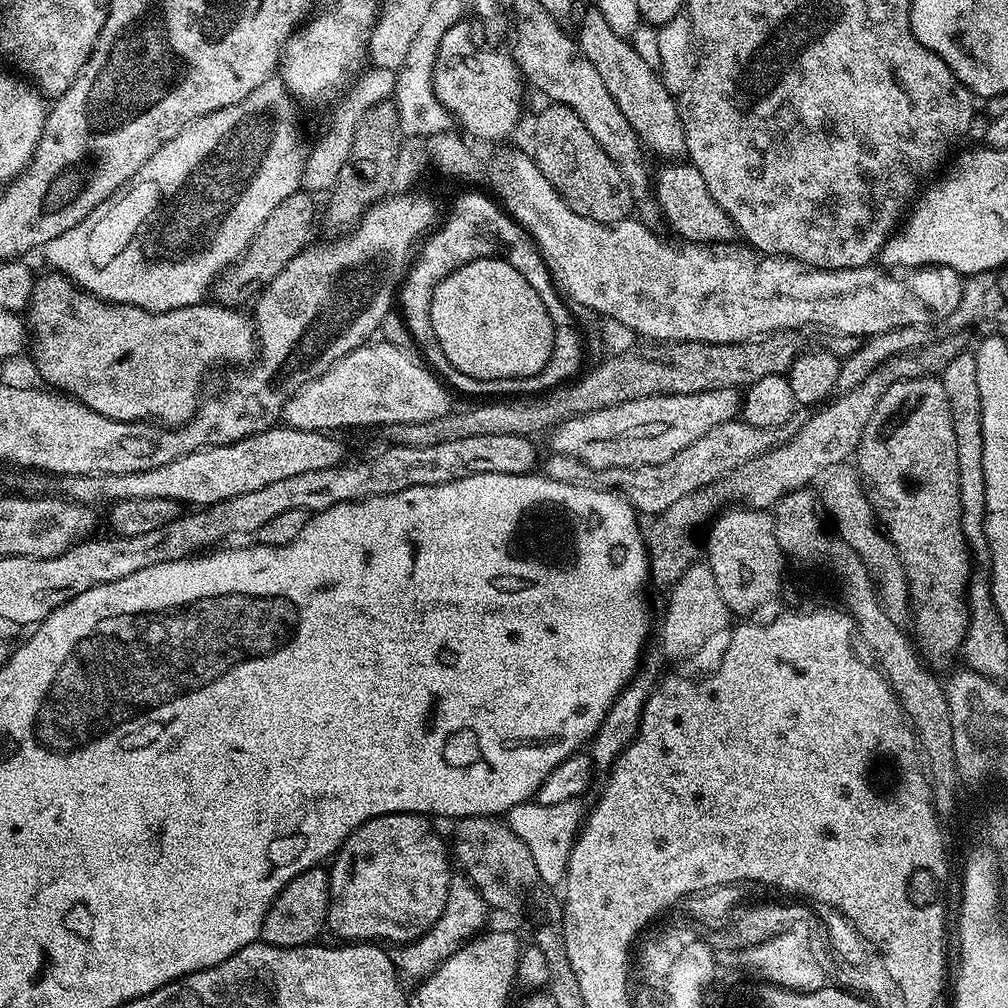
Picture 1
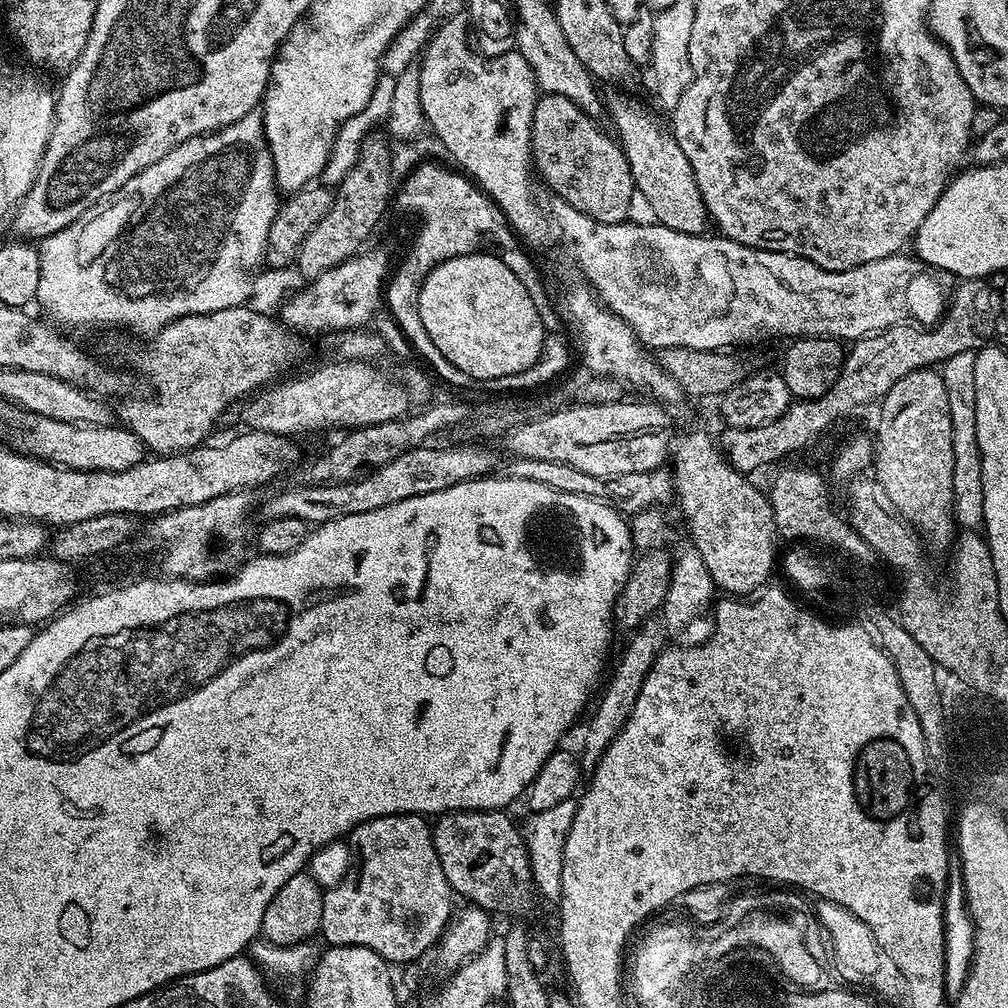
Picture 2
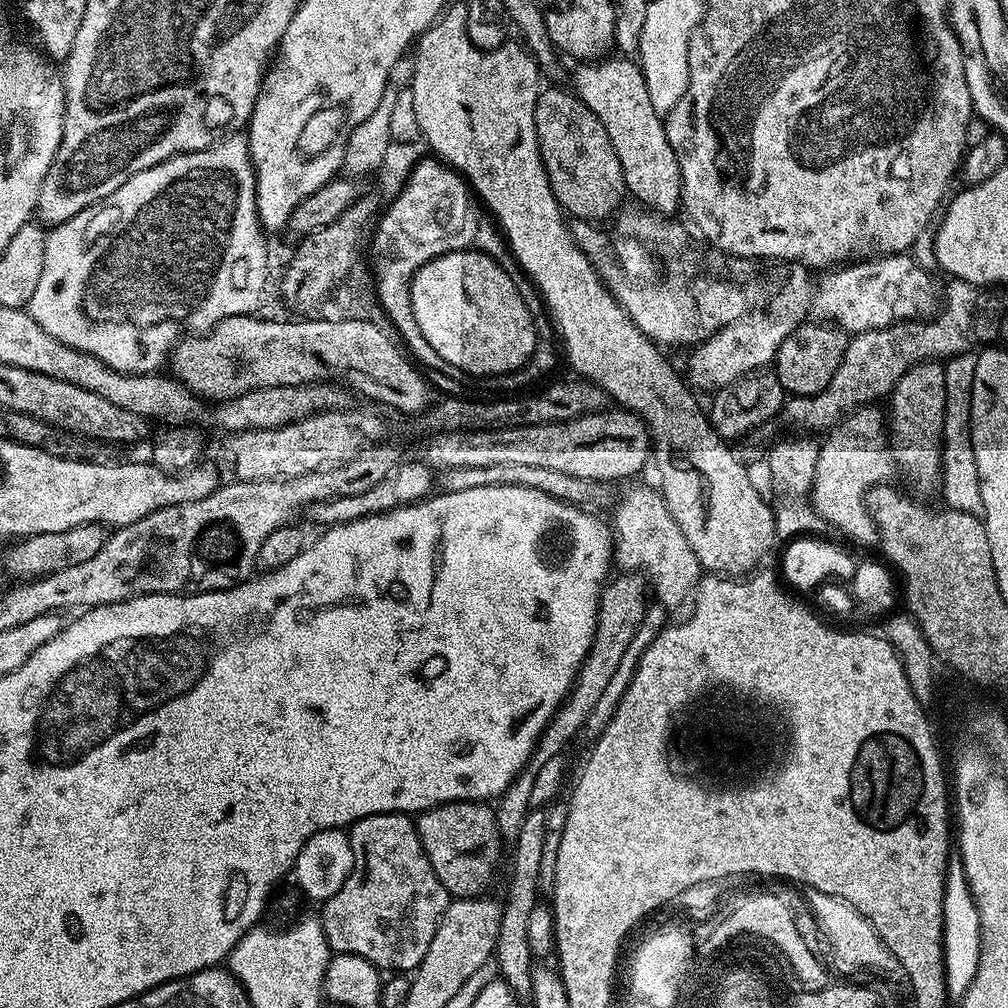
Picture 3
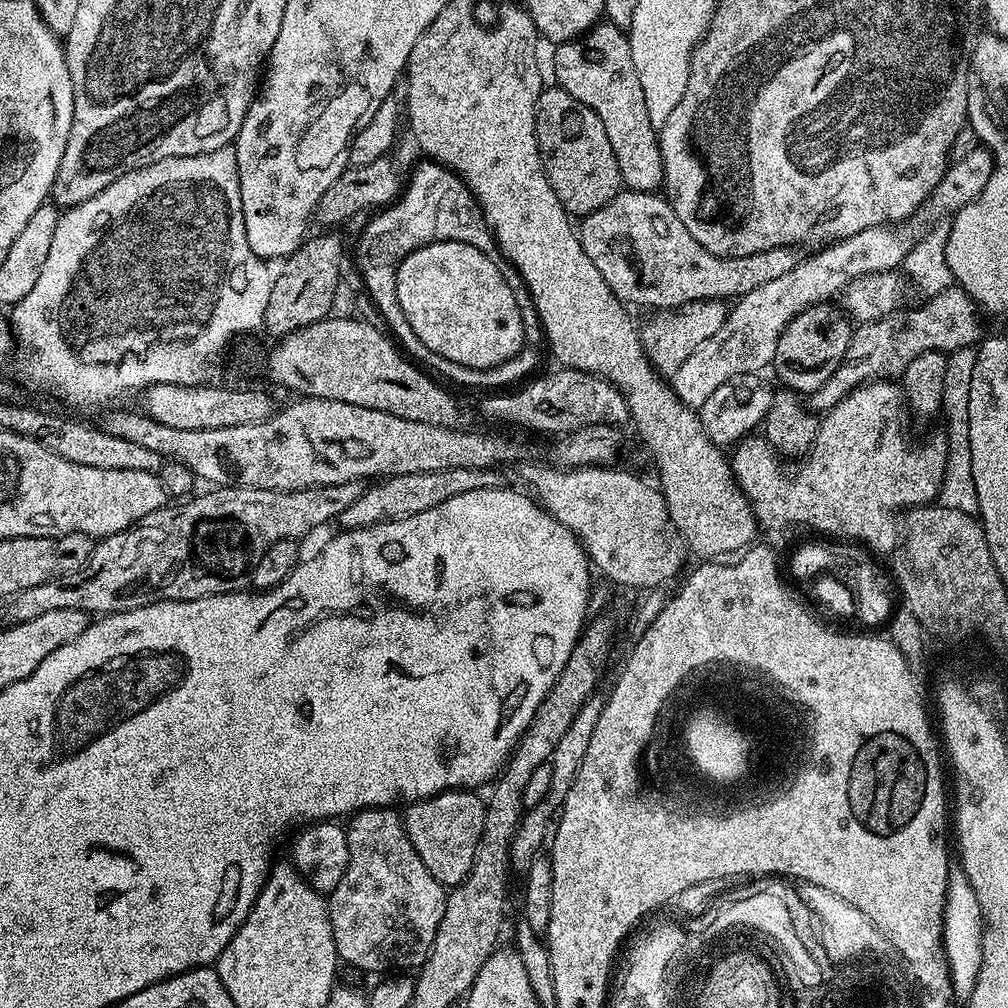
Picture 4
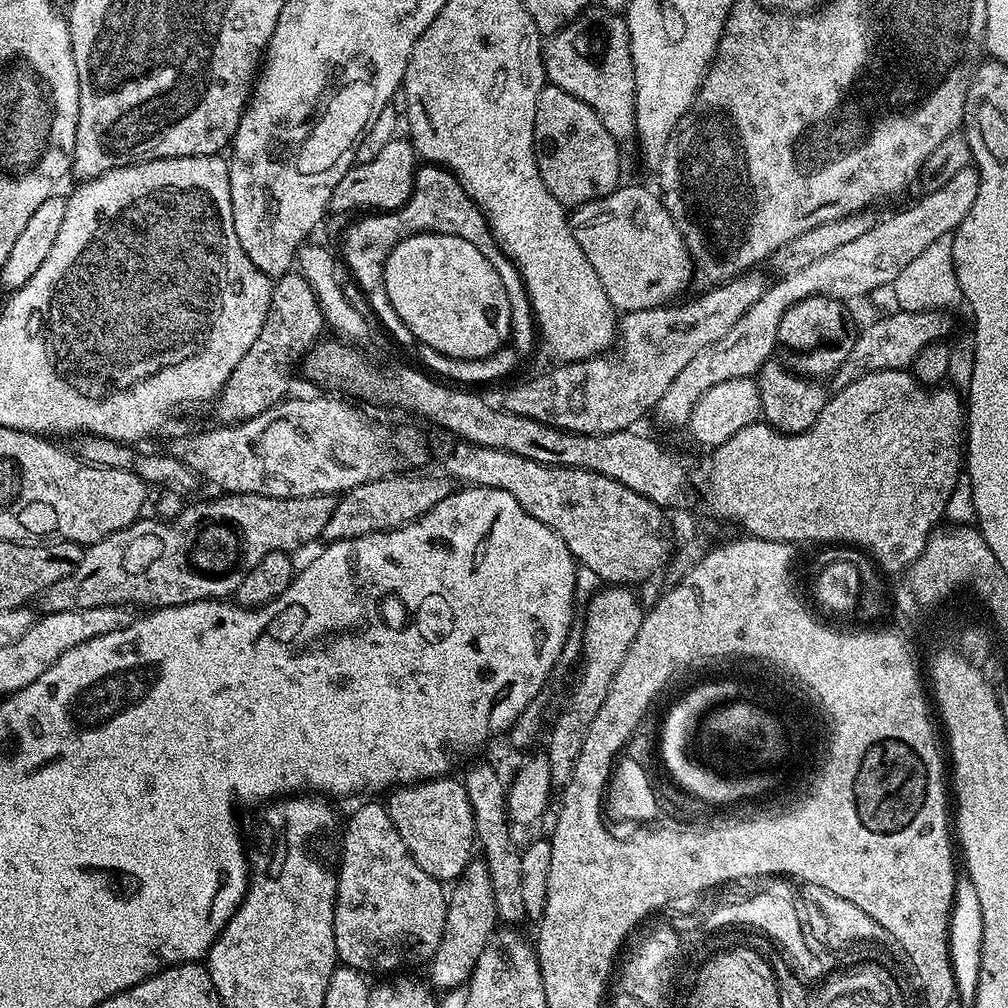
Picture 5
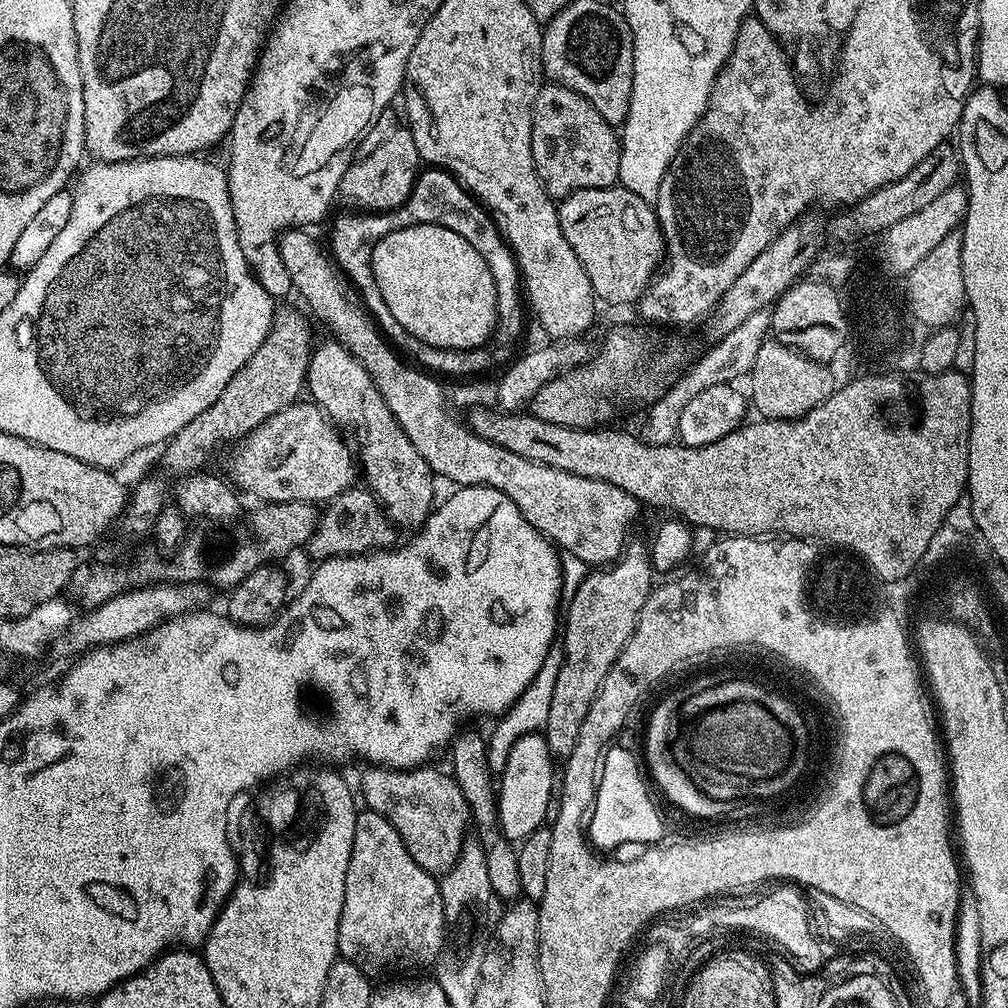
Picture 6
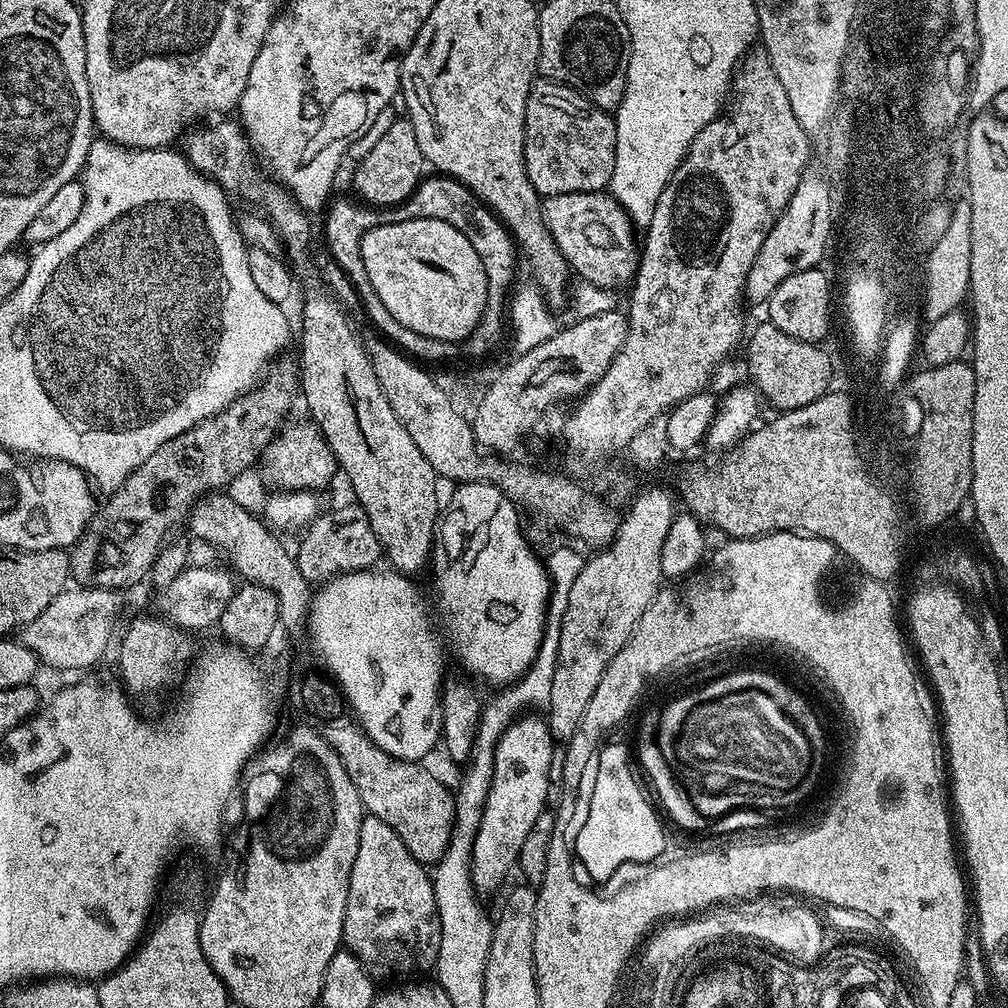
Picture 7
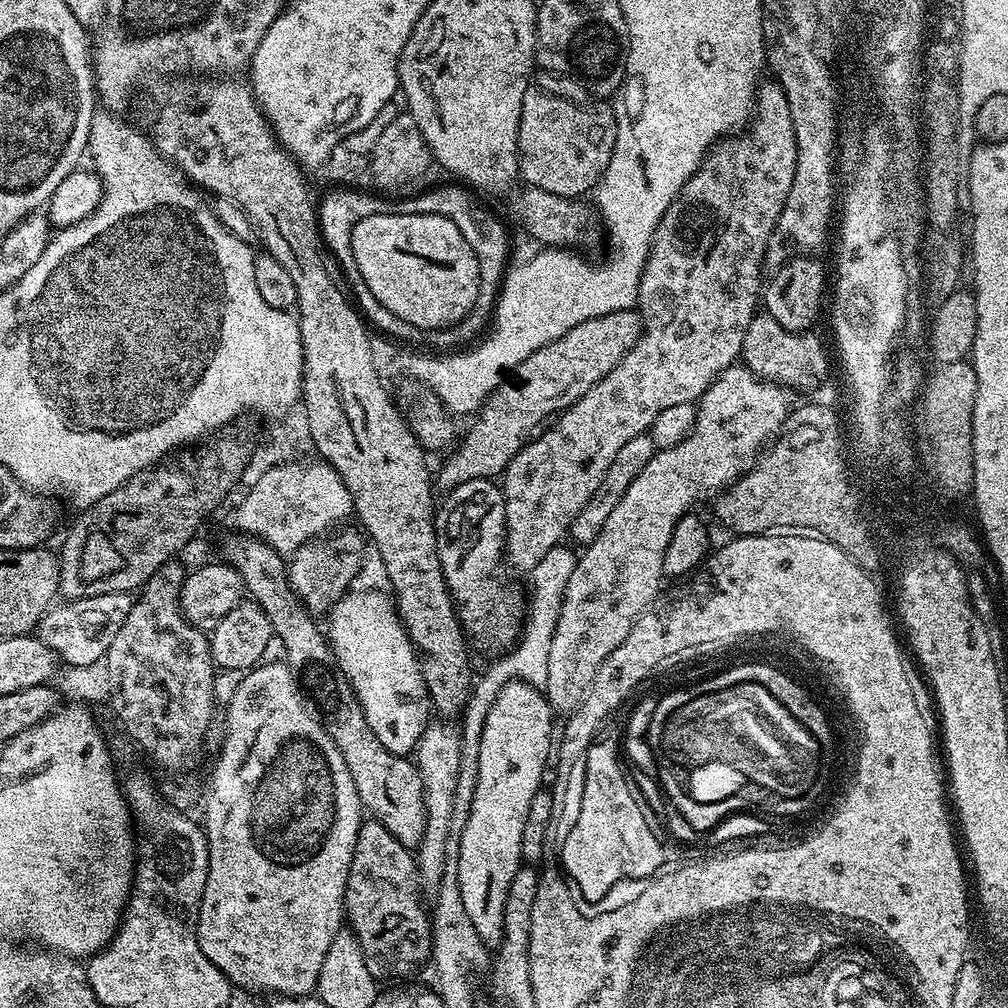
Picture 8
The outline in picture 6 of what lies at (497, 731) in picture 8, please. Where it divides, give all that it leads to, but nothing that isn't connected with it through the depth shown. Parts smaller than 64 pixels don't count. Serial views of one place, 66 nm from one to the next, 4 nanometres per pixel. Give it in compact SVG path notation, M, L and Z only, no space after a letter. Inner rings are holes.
M543 735L520 736L514 742L508 759L503 761L504 773L498 776L498 818L500 831L511 842L521 842L549 819L548 760L550 753Z

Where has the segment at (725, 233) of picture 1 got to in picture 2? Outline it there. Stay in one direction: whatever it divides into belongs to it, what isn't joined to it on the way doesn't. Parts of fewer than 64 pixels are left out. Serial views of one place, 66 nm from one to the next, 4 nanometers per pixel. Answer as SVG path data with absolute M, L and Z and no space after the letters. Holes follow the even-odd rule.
M620 92L607 97L606 112L608 116L612 115L615 139L626 154L626 162L630 162L635 191L656 215L653 216L655 223L670 226L670 230L678 230L682 234L701 235L707 229L704 227L709 227L710 217L692 173L690 158L682 154L682 146L678 146L671 131L659 128L630 97Z

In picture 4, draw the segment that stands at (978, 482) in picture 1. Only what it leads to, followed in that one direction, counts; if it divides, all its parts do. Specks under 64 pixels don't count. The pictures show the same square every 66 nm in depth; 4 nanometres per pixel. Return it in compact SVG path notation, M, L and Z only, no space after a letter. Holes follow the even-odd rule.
M976 348L954 350L946 355L946 375L942 386L943 415L948 415L948 473L944 485L940 487L939 507L946 510L959 510L962 514L979 517L978 490L974 486L974 458L970 458L970 382L974 379Z

